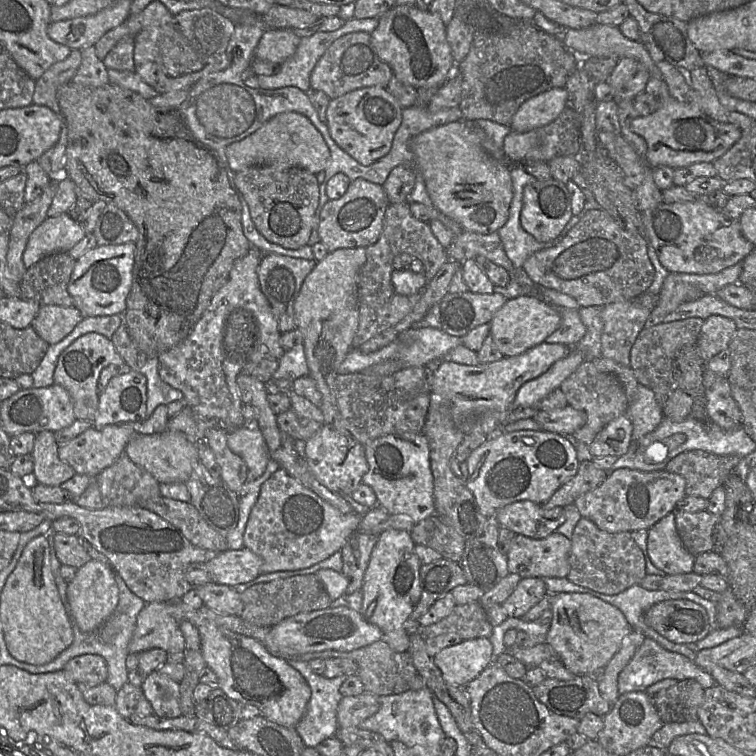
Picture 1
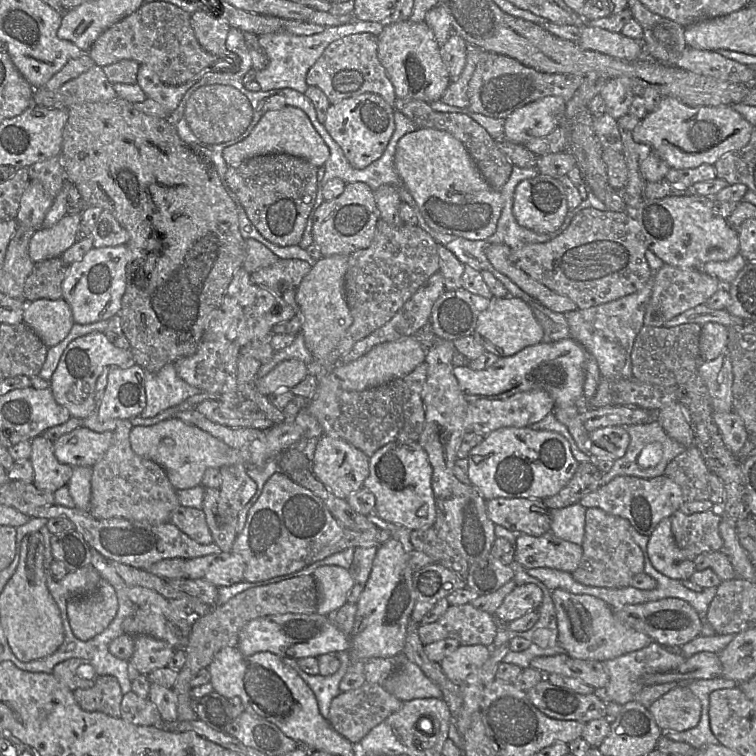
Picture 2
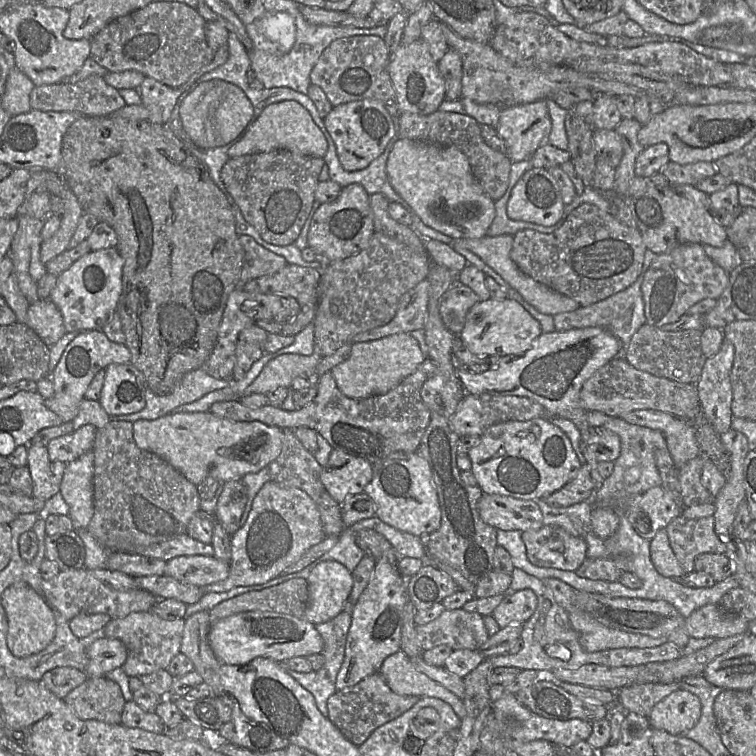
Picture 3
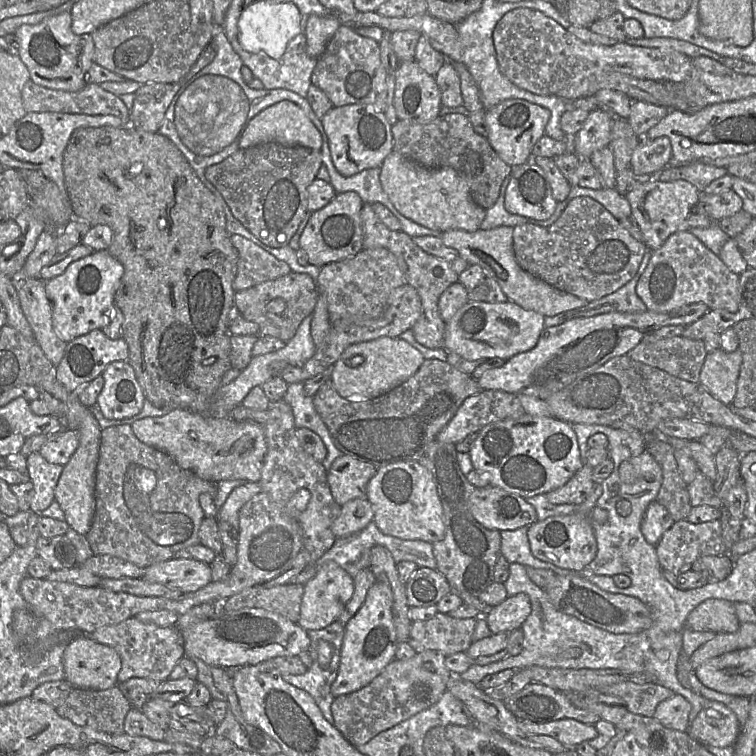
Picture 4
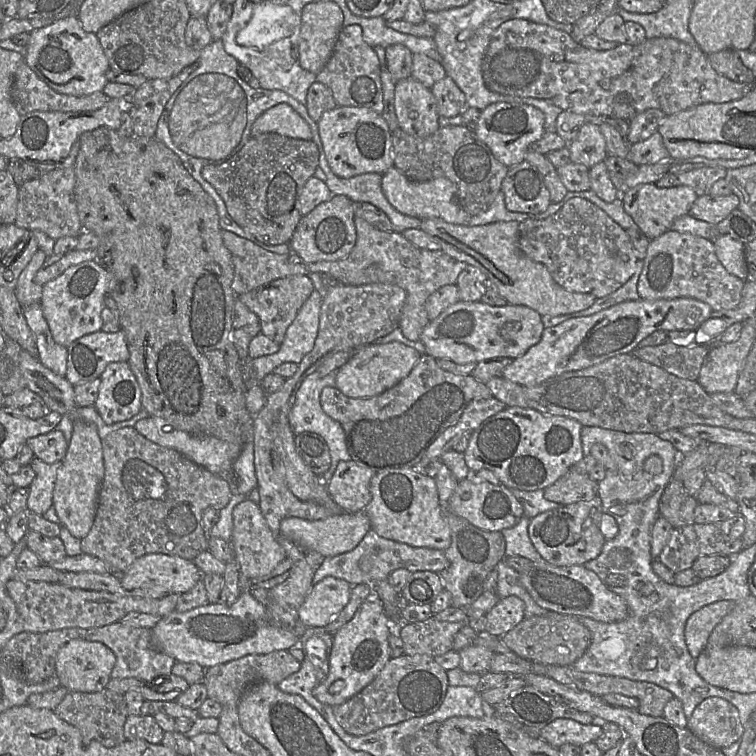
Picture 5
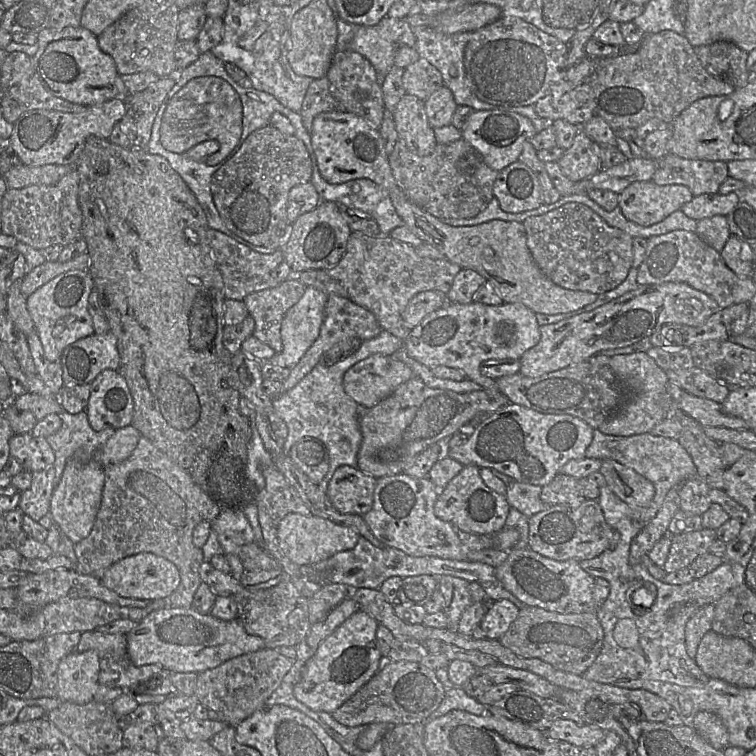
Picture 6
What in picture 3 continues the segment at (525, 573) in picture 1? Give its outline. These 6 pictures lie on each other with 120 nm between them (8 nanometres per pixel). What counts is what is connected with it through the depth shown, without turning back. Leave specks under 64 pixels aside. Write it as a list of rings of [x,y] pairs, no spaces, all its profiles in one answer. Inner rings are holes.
[[[555,525],[522,532],[528,560],[535,566],[576,571],[586,559],[587,543]]]

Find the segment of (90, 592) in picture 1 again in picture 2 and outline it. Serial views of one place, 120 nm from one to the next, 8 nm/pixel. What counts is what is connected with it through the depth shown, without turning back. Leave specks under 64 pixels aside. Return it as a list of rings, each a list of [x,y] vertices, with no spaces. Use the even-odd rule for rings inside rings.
[[[101,579],[94,593],[70,598],[67,602],[67,617],[71,630],[81,641],[88,641],[105,630],[117,611],[116,591],[105,579]]]

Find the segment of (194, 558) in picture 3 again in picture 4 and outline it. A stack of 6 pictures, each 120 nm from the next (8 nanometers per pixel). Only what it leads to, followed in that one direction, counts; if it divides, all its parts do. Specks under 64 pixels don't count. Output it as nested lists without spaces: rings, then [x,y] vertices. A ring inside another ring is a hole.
[[[171,558],[144,568],[145,580],[194,592],[211,582],[211,567],[205,562],[188,558]]]

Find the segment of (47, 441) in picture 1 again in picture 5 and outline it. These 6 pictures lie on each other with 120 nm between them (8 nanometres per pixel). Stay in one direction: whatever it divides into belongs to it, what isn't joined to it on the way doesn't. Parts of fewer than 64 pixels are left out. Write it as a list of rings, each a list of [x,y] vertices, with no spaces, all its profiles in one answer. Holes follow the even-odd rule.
[[[34,457],[29,466],[35,477],[29,486],[27,510],[43,515],[53,504],[53,490],[60,463],[48,464]]]

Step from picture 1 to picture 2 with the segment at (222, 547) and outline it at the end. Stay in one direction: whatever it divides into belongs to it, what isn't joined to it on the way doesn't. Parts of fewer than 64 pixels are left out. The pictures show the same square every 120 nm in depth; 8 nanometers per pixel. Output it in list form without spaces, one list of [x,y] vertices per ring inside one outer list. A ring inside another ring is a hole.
[[[180,504],[172,513],[170,521],[199,544],[209,545],[214,542],[205,513],[200,509]]]

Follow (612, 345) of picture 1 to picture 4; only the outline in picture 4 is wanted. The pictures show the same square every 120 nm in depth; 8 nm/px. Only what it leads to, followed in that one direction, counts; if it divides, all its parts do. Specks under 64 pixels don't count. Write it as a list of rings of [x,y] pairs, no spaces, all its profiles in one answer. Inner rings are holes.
[[[647,250],[635,276],[617,291],[600,299],[593,300],[586,305],[561,312],[554,316],[545,317],[545,326],[553,327],[568,320],[579,317],[592,317],[609,312],[641,313],[647,310],[646,305],[636,293],[636,285],[652,256]]]

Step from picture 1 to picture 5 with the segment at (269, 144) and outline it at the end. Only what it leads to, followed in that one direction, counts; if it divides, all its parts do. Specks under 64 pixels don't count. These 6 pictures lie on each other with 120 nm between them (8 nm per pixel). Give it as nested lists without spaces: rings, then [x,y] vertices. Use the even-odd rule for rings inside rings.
[[[280,103],[262,113],[251,127],[251,136],[278,133],[295,139],[312,140],[307,122],[288,104]]]

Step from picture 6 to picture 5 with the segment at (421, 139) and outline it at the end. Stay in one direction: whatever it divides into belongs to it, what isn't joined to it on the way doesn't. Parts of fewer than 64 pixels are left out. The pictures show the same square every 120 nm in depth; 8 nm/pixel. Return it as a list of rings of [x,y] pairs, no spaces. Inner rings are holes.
[[[411,76],[396,82],[394,109],[399,128],[411,135],[427,137],[439,128],[437,102],[431,89]]]

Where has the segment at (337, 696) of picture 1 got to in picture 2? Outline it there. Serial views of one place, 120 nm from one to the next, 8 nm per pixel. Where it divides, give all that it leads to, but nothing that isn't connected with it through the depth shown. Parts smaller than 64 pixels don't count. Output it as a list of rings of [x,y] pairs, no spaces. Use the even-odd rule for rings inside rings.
[[[349,650],[338,652],[338,654],[337,657],[341,662],[341,666],[337,672],[330,676],[321,676],[319,674],[309,675],[299,667],[296,659],[282,658],[288,666],[293,668],[300,675],[304,682],[314,692],[319,711],[327,720],[329,717],[331,701],[341,693],[339,684],[346,674],[350,663]]]

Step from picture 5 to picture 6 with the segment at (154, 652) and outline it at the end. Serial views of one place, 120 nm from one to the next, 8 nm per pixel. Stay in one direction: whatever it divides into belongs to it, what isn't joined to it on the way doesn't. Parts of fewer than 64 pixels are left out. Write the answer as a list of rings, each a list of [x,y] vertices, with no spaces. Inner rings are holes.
[[[84,631],[76,650],[97,652],[100,665],[98,681],[105,686],[129,691],[166,674],[158,664],[135,666],[128,655],[126,634]]]

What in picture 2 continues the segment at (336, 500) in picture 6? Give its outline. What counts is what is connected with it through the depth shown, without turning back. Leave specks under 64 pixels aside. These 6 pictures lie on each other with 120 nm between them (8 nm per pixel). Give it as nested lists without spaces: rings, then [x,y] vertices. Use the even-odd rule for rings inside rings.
[[[322,434],[317,439],[311,470],[315,477],[336,497],[347,499],[363,487],[369,476],[370,457],[346,441]]]

